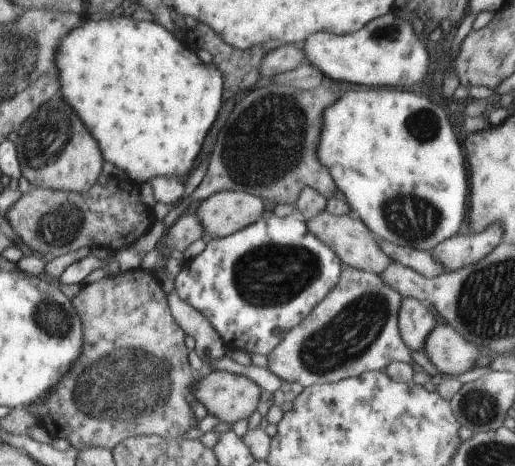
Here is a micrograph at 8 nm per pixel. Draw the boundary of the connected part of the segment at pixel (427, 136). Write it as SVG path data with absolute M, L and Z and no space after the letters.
M345 85L345 91L341 92L341 95L338 97L338 101L329 107L329 109L325 109L325 123L323 123L323 129L321 129L321 137L320 143L318 144L318 159L321 161L323 166L326 166L330 173L332 174L333 180L337 185L337 188L345 194L347 200L345 203L349 205L349 209L357 215L358 219L361 219L365 226L377 237L377 239L382 239L389 241L390 243L399 245L399 246L408 246L413 247L422 251L432 251L435 247L438 247L442 242L449 240L451 237L454 237L457 233L464 230L467 225L467 220L469 217L469 213L467 213L467 205L470 205L469 201L469 175L467 175L467 161L465 159L465 155L463 155L463 145L459 143L459 139L457 139L457 133L455 133L455 129L453 129L453 125L451 125L451 119L449 119L448 110L441 105L441 103L433 103L431 99L427 99L427 97L423 97L423 95L417 95L417 93L413 93L413 91L409 91L405 87L366 87L366 86L355 86L353 87L353 91L347 91L347 85Z

